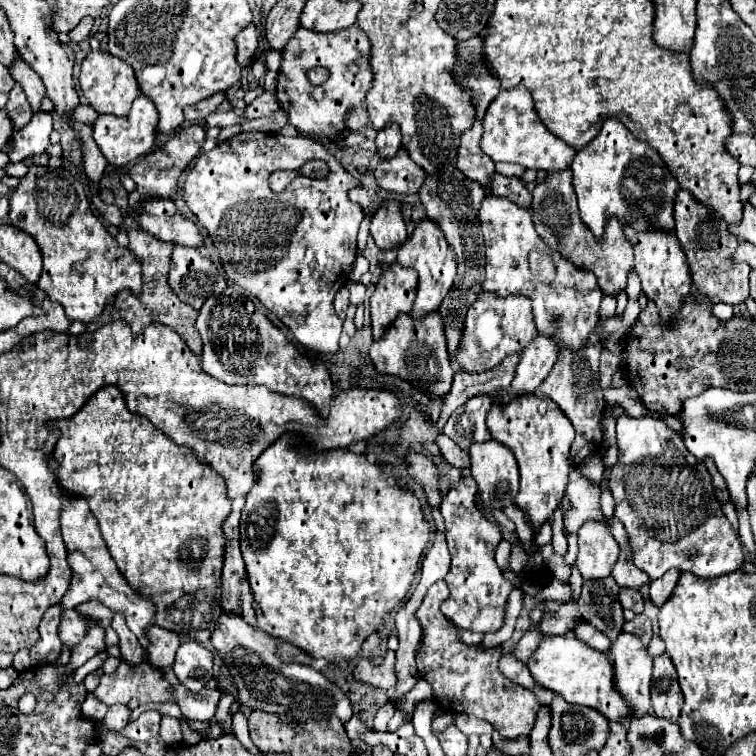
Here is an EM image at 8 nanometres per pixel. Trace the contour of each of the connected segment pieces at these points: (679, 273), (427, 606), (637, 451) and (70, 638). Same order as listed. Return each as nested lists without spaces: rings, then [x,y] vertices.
[[[625,222],[623,232],[635,248],[635,272],[641,278],[643,292],[655,302],[659,314],[663,314],[661,318],[667,322],[675,312],[679,312],[683,298],[691,292],[691,270],[687,266],[683,246],[679,246],[679,240],[675,238],[673,230],[665,232],[659,228],[651,228],[645,232],[637,232],[631,222]]]
[[[443,580],[435,582],[427,590],[415,614],[423,630],[423,638],[415,650],[419,676],[433,686],[433,698],[441,708],[483,718],[491,722],[505,738],[529,736],[535,726],[541,702],[537,702],[531,690],[511,682],[499,672],[497,664],[499,656],[503,656],[501,646],[487,650],[483,648],[483,644],[471,646],[461,642],[461,638],[457,638],[457,628],[451,622],[447,622],[447,618],[443,618],[443,612],[439,610],[447,596],[449,596],[447,584]]]
[[[627,414],[619,416],[617,446],[619,460],[613,466],[609,486],[615,498],[615,518],[623,522],[629,534],[633,562],[637,568],[647,572],[651,580],[661,578],[671,568],[693,572],[699,578],[715,578],[735,572],[745,564],[739,534],[719,510],[711,476],[699,472],[701,462],[693,454],[687,454],[681,436],[665,420],[633,418]]]
[[[65,610],[61,624],[59,624],[59,640],[63,644],[63,648],[67,648],[69,652],[85,638],[89,630],[89,620],[83,618],[77,610]]]

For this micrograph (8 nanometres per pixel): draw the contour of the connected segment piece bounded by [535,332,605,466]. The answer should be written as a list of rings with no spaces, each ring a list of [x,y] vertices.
[[[593,332],[587,342],[583,342],[583,350],[579,354],[559,354],[551,374],[539,384],[539,390],[535,390],[535,396],[539,398],[551,398],[559,404],[563,414],[571,420],[575,426],[575,442],[571,446],[571,462],[577,466],[581,464],[589,454],[597,452],[597,448],[603,444],[603,432],[601,432],[601,418],[605,410],[603,390],[599,386],[599,358],[601,358],[601,342],[599,336]]]

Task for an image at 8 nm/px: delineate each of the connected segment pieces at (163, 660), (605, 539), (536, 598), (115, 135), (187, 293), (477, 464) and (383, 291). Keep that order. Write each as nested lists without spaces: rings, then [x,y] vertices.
[[[151,626],[147,632],[151,646],[149,646],[149,658],[155,662],[155,666],[165,668],[171,666],[175,658],[175,650],[181,646],[179,634],[175,630],[163,630],[161,626]]]
[[[589,520],[579,528],[579,554],[577,568],[585,580],[605,578],[619,556],[619,544],[611,538],[607,522]]]
[[[553,578],[545,588],[533,596],[524,594],[523,606],[533,609],[539,602],[544,600],[559,600],[559,602],[573,602],[573,590],[569,582],[563,582],[559,578]]]
[[[139,94],[139,98],[133,102],[127,116],[119,118],[119,116],[101,114],[93,126],[93,138],[109,164],[123,166],[123,164],[141,160],[147,152],[153,150],[157,140],[157,120],[159,120],[159,112],[155,110],[155,104],[151,102],[151,98],[147,98],[145,94]]]
[[[177,244],[169,268],[169,286],[185,304],[199,310],[209,296],[223,290],[225,280],[221,280],[217,266],[201,250]]]
[[[490,439],[469,448],[471,474],[479,486],[479,496],[497,510],[513,504],[519,490],[519,468],[505,445]]]
[[[393,262],[381,274],[371,296],[371,328],[375,340],[385,332],[391,320],[401,312],[411,312],[417,292],[417,274],[407,266]]]

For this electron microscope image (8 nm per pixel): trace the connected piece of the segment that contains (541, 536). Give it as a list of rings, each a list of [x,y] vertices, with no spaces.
[[[544,523],[540,528],[535,531],[535,542],[537,546],[542,547],[551,543],[552,529],[550,523]]]

